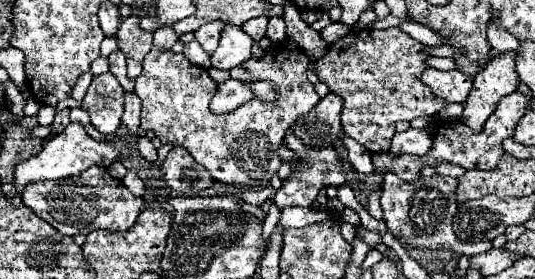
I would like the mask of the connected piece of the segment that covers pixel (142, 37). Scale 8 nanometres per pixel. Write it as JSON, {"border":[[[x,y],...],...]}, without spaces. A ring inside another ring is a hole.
{"border":[[[129,16],[117,32],[117,42],[119,50],[127,56],[127,74],[131,80],[135,80],[141,74],[141,62],[145,54],[153,48],[153,34],[139,26],[139,18]]]}

